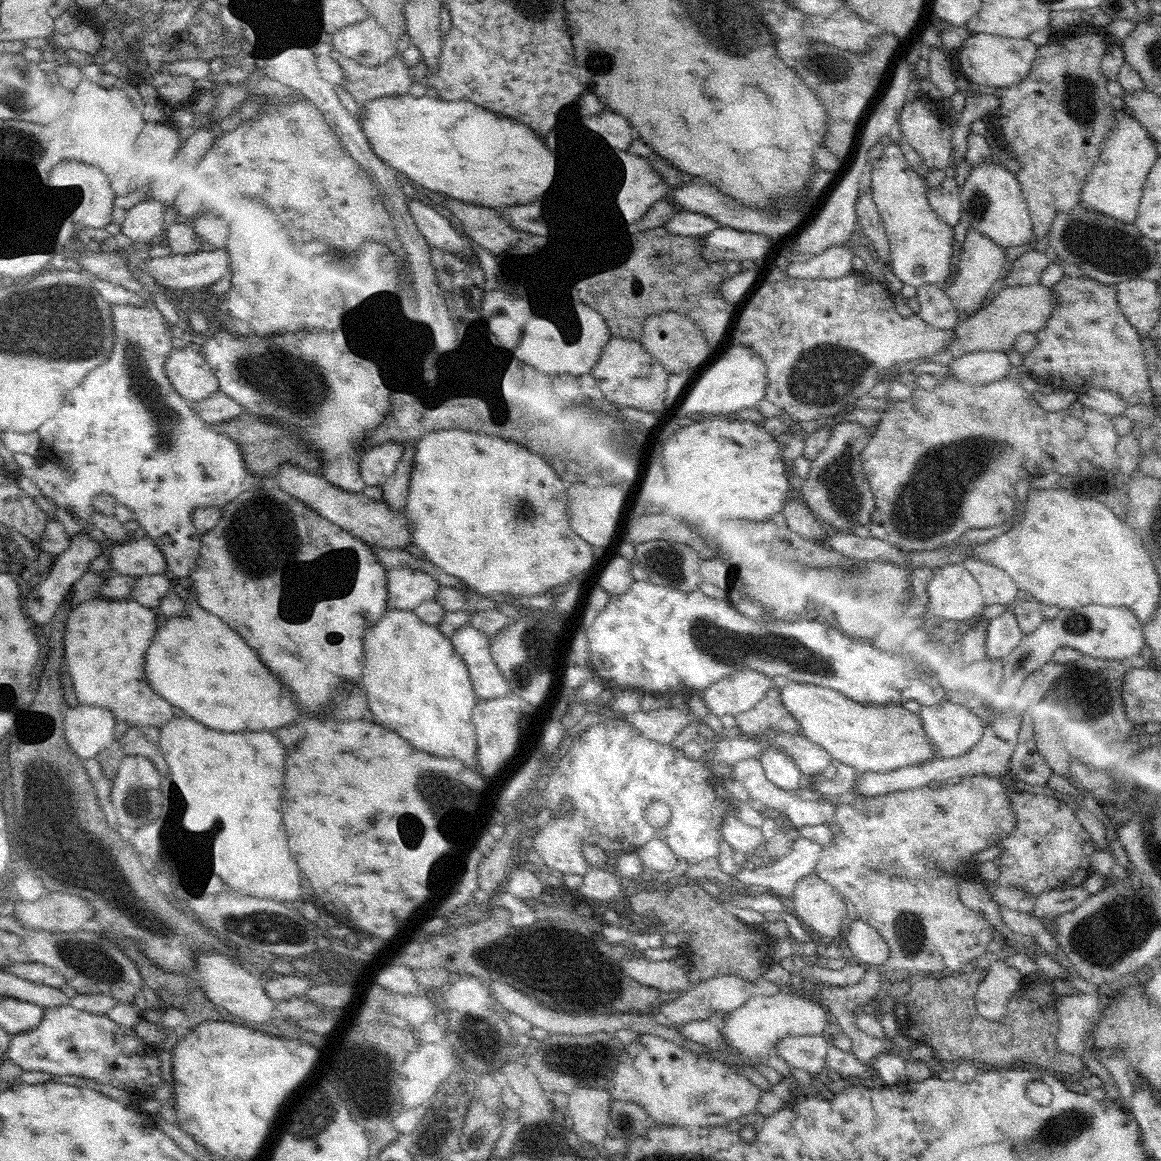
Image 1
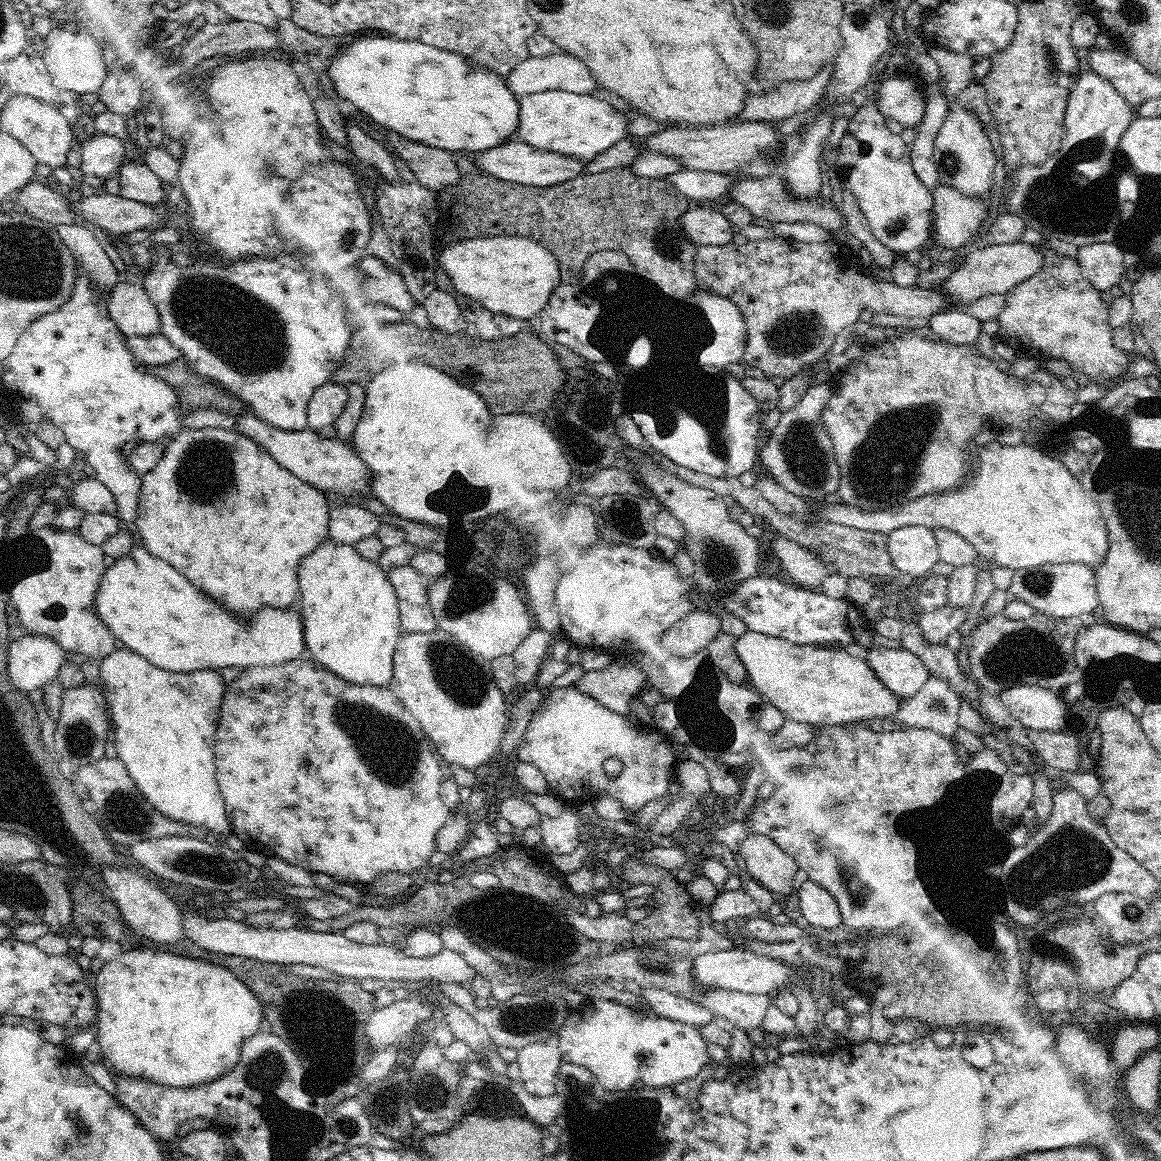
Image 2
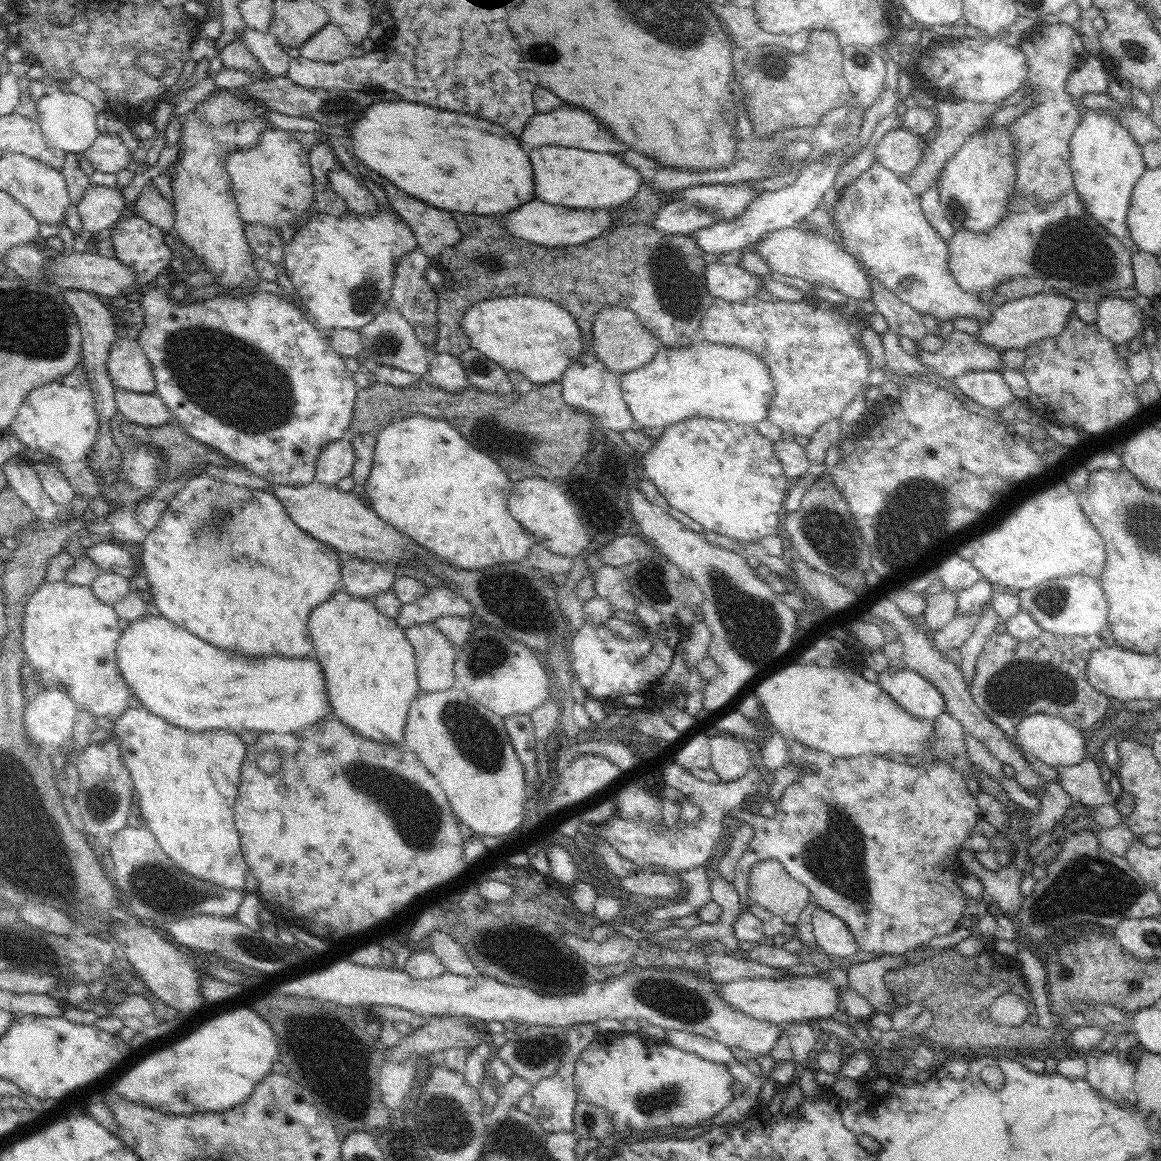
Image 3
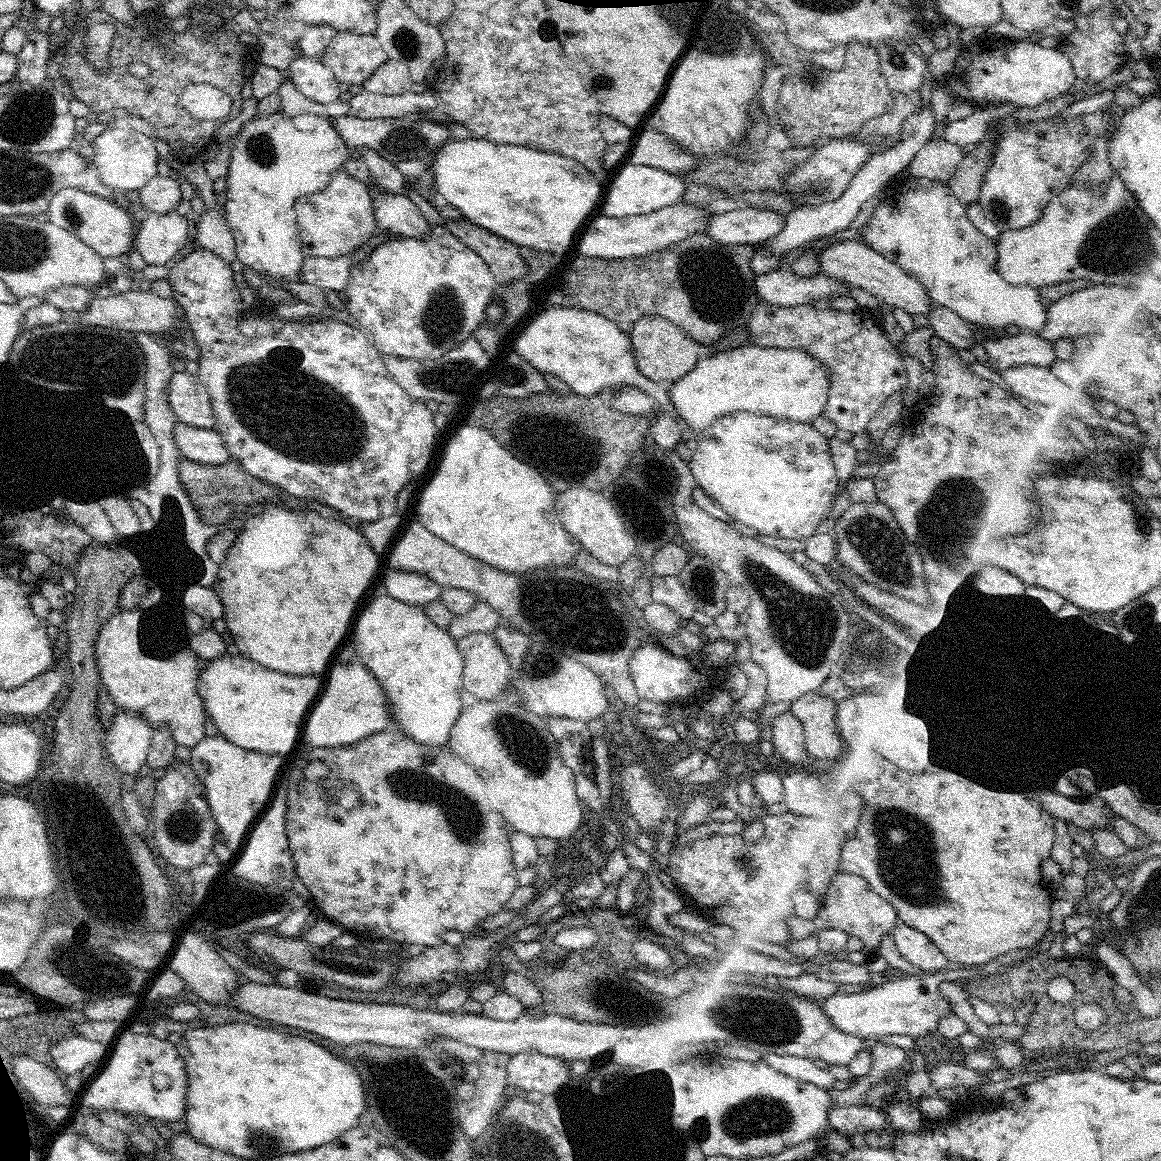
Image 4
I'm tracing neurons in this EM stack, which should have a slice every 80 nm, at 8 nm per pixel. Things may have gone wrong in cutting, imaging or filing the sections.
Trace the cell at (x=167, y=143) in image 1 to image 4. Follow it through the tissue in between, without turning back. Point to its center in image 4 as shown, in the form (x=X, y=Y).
(x=163, y=194)

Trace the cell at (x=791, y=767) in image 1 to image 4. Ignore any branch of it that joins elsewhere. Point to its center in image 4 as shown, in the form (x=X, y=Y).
(x=805, y=793)

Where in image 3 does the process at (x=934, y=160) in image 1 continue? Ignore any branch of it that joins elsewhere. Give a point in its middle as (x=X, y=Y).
(x=902, y=151)

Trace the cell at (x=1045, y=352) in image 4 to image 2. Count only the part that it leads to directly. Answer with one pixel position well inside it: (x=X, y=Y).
(x=796, y=297)

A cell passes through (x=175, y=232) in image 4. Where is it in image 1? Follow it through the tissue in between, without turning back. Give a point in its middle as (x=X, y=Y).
(x=144, y=223)

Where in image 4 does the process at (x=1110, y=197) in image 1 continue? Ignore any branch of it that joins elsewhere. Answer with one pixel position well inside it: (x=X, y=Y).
(x=1149, y=149)

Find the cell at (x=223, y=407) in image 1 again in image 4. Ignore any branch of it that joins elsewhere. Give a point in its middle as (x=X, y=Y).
(x=207, y=446)

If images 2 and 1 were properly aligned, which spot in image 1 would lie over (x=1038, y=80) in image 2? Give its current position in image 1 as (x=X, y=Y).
(x=1063, y=115)

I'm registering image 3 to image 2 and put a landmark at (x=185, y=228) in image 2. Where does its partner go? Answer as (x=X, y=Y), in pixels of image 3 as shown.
(x=185, y=284)

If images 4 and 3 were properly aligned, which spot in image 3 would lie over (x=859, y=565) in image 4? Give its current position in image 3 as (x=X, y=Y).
(x=810, y=567)

